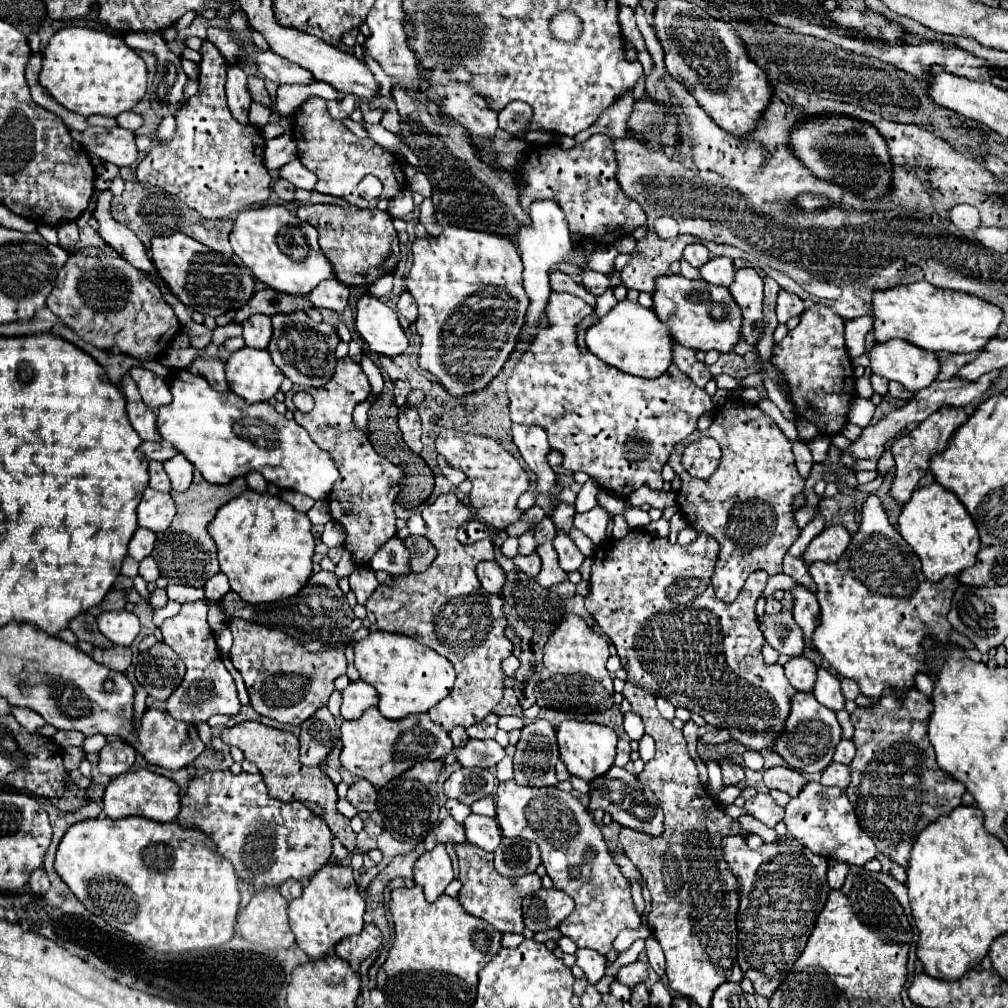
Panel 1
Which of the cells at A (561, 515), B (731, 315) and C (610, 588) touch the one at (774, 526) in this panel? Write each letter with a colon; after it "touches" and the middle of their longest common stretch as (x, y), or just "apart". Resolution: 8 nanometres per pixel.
A: apart
B: apart
C: touches (714, 568)

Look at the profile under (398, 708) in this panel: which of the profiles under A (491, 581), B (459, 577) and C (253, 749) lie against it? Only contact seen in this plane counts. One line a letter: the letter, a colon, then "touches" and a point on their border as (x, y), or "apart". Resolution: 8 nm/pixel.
A: apart
B: touches (435, 652)
C: apart

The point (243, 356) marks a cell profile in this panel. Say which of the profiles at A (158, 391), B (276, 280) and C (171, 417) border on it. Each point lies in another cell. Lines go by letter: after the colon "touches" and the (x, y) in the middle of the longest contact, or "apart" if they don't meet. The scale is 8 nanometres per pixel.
A: apart
B: apart
C: touches (244, 400)

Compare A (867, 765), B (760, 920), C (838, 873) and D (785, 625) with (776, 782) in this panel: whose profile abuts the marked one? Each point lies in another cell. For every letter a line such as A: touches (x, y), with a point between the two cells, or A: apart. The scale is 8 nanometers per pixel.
A: apart
B: apart
C: apart
D: apart

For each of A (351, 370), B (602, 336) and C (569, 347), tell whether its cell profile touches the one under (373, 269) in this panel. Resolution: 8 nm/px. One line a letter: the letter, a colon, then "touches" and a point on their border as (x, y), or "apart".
A: apart
B: apart
C: apart

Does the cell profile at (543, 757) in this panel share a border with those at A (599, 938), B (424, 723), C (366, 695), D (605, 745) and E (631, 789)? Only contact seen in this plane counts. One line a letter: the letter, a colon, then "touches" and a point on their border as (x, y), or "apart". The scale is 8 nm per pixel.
A: touches (531, 785)
B: apart
C: apart
D: touches (557, 744)
E: apart

